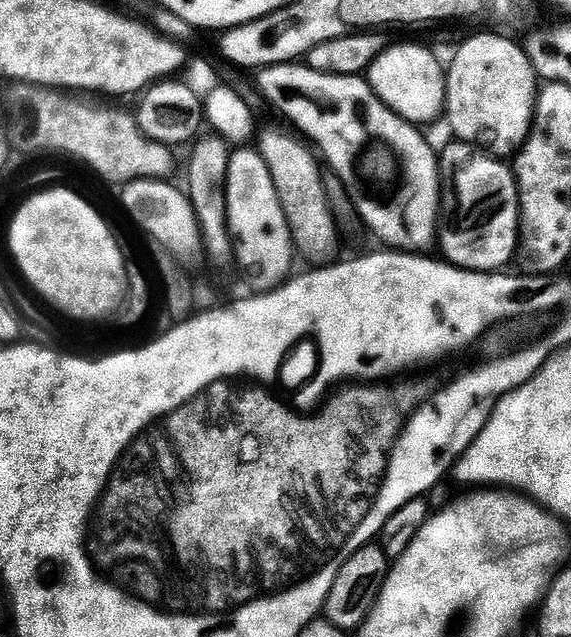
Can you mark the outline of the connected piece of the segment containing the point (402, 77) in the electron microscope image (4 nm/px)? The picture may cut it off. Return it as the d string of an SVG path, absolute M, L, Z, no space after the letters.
M400 42L381 51L366 71L372 91L398 116L413 126L428 128L431 122L441 121L445 113L444 101L448 75L443 61L436 57L435 49L427 50L416 42Z

